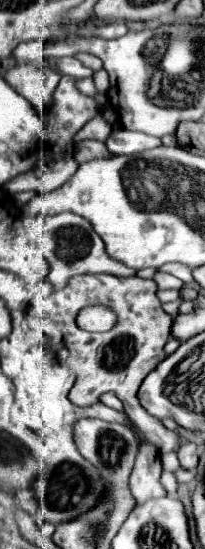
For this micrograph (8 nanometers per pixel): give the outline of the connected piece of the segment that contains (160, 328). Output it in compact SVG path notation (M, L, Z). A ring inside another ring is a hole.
M82 275L72 277L64 289L50 295L54 303L54 321L64 333L64 343L70 351L70 363L76 371L76 383L72 385L68 399L78 407L88 407L98 403L100 395L106 391L116 393L124 403L130 423L146 441L158 445L160 451L176 451L178 437L174 431L168 431L156 417L150 417L136 393L142 379L164 361L164 345L170 339L170 321L172 317L164 313L162 303L156 297L156 283L152 279L140 277L114 277L114 275ZM88 305L108 305L116 311L118 323L108 333L88 333L78 329L76 315Z

